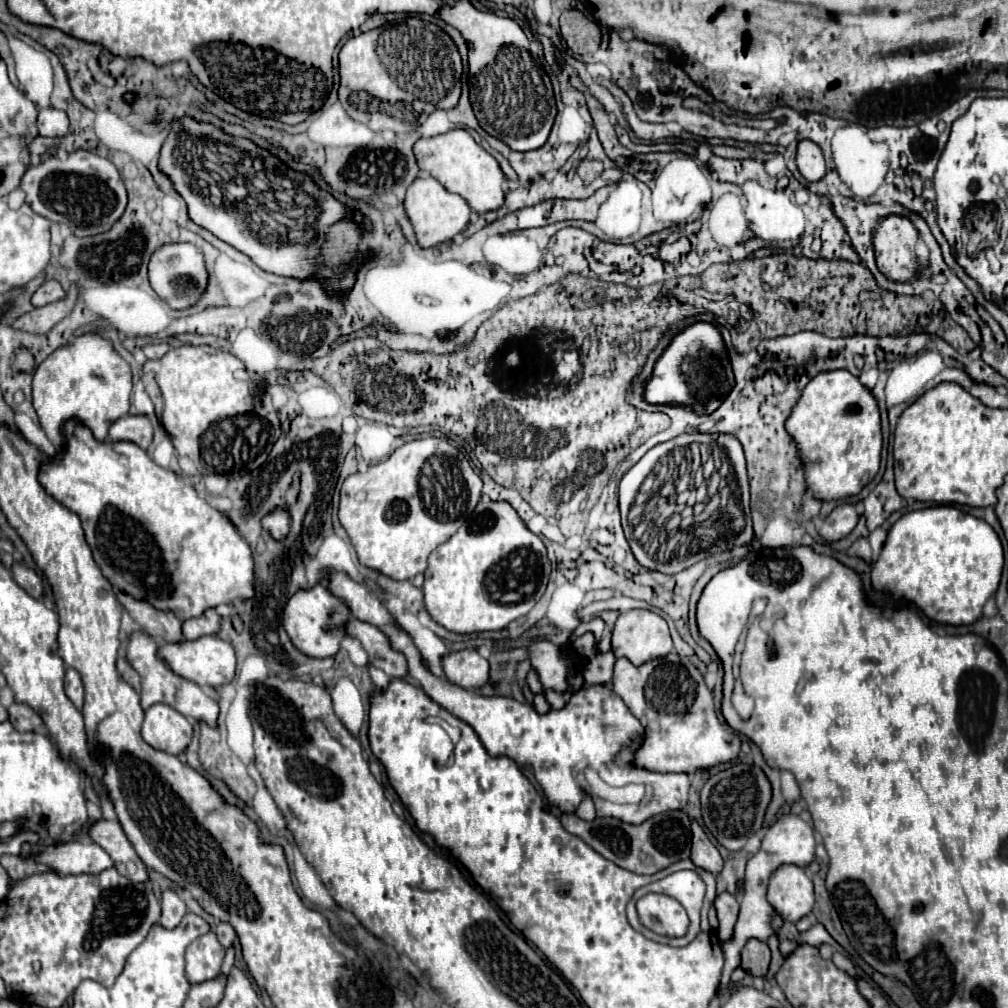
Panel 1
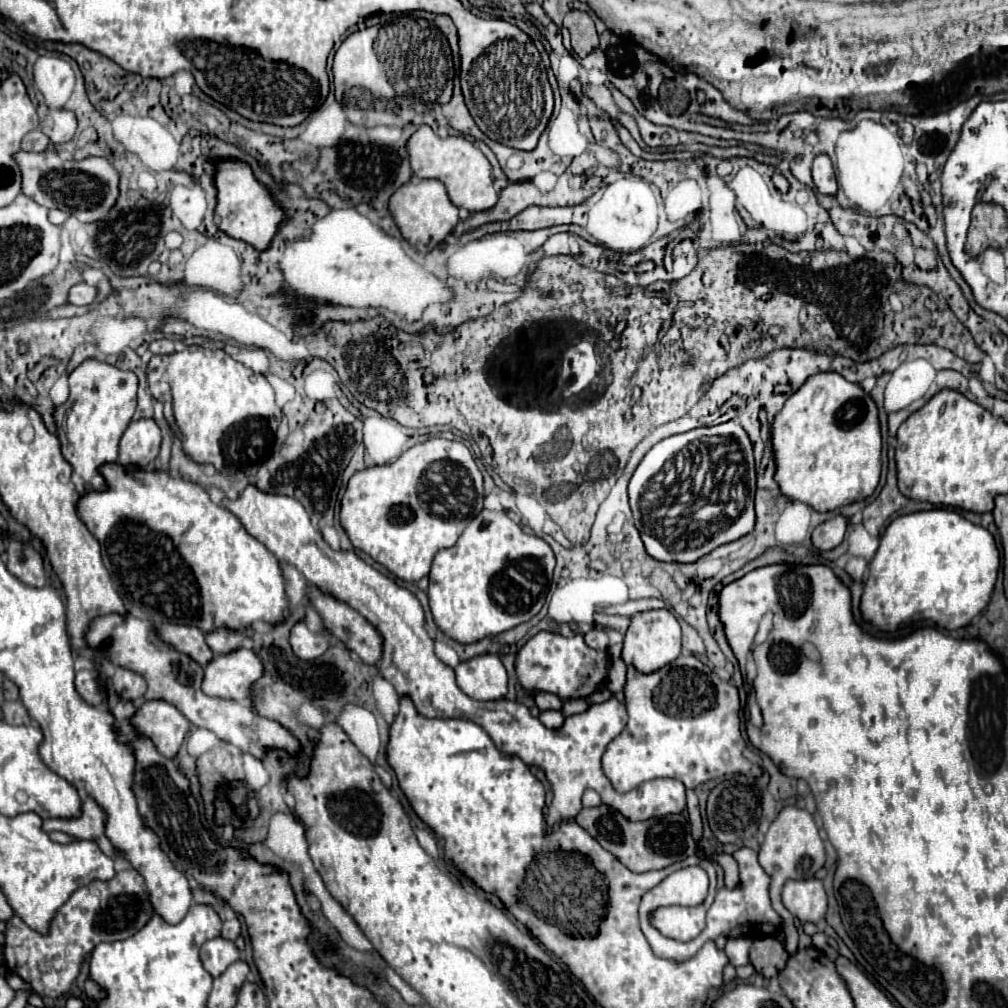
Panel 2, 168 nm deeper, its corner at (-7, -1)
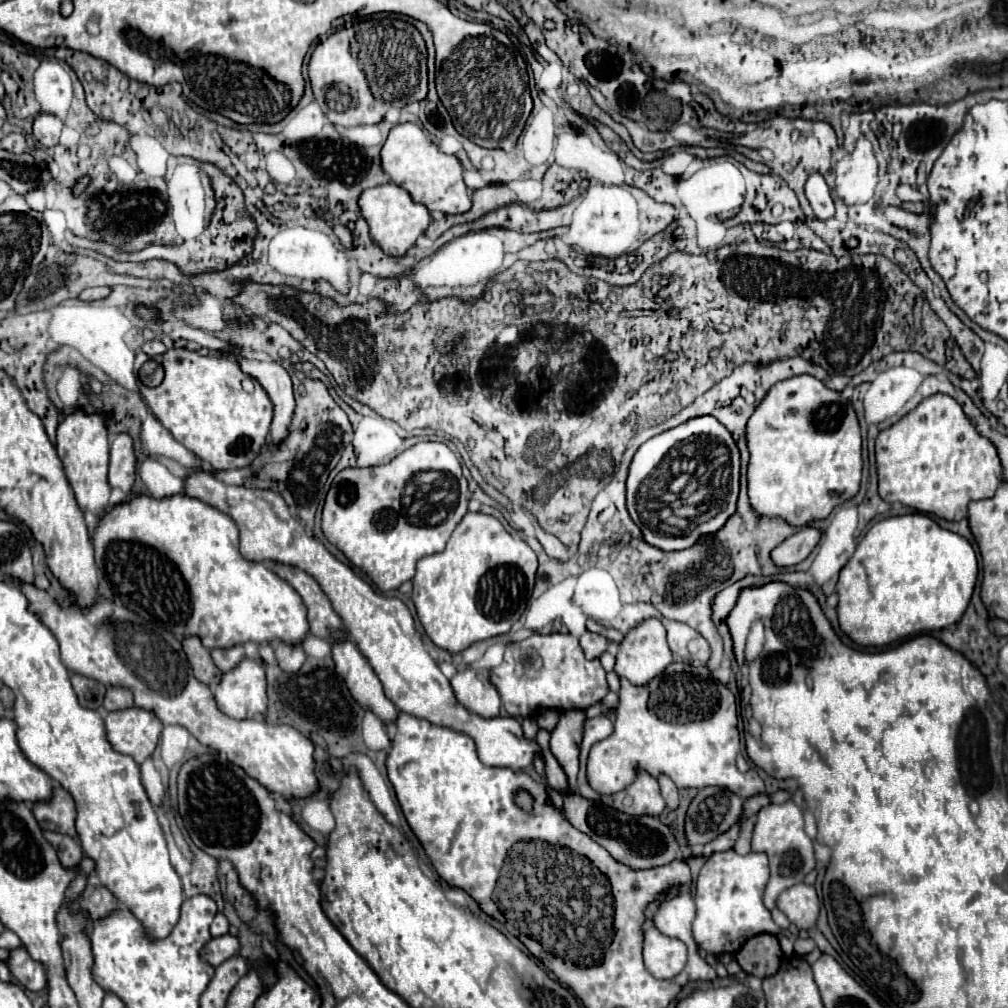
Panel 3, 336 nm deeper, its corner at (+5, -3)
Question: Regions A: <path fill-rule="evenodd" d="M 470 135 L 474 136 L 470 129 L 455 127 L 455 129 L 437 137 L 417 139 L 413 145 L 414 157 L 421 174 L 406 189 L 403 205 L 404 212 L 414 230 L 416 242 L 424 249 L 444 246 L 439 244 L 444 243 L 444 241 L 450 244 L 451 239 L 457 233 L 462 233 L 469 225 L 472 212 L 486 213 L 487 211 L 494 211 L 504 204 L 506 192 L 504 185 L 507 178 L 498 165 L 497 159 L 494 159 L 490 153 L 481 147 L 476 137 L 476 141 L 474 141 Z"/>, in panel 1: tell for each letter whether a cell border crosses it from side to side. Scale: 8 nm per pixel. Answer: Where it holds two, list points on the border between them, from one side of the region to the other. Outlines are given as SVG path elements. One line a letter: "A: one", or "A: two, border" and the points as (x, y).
A: two, border (421, 174), (423, 172), (428, 173), (449, 192), (459, 194), (472, 211)

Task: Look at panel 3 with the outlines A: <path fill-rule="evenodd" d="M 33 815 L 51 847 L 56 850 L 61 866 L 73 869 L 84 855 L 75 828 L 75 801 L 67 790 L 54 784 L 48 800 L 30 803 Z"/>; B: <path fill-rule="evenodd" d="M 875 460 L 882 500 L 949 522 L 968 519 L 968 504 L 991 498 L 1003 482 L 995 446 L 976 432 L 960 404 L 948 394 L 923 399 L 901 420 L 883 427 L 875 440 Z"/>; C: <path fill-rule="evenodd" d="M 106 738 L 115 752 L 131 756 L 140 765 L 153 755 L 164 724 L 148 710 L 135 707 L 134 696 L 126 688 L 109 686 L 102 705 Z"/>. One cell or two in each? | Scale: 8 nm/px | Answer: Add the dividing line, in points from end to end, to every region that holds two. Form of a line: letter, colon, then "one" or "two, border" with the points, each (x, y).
A: two, border (43, 832), (45, 830), (59, 831), (72, 835), (77, 839)
B: one
C: two, border (134, 707), (119, 709), (105, 712)

